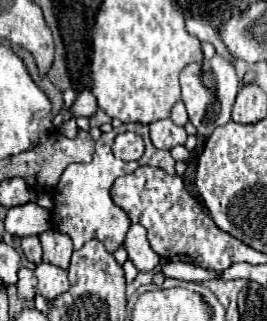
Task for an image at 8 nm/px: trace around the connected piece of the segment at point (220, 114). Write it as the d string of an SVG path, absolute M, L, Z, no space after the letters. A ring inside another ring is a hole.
M214 56L212 60L202 60L196 64L188 64L180 74L182 86L182 102L186 104L190 122L196 126L200 136L210 136L214 128L226 124L230 120L230 108L240 90L240 80L230 62L222 56Z

